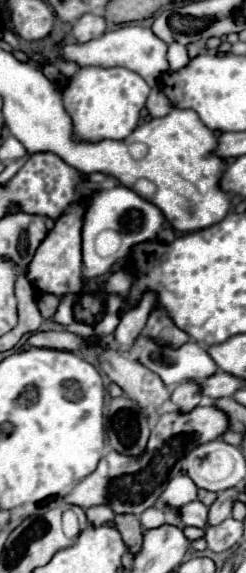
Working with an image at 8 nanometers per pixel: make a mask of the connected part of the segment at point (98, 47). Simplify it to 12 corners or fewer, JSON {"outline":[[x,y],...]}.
{"outline":[[124,24],[58,58],[78,68],[122,66],[152,88],[168,70],[166,42]]}

